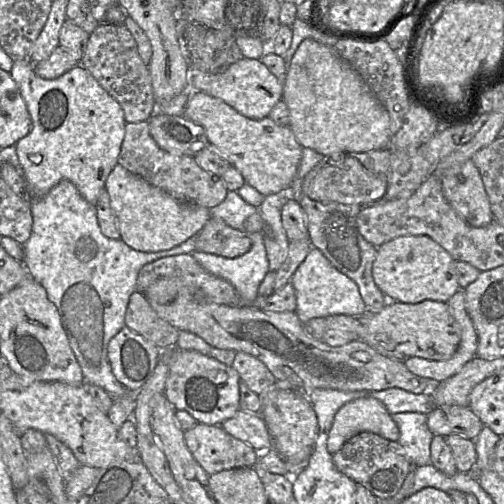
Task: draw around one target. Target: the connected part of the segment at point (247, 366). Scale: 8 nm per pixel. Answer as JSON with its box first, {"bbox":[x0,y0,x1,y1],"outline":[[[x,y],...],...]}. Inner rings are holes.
{"bbox":[231,352,277,395],"outline":[[[237,352],[231,366],[239,373],[240,380],[258,395],[273,388],[277,381],[262,361],[245,352]]]}

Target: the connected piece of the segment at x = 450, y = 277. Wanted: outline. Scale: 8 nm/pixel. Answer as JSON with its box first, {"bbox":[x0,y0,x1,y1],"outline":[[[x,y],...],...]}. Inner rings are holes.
{"bbox":[372,235,460,302],"outline":[[[403,235],[383,243],[377,249],[372,274],[388,302],[447,302],[460,289],[454,259],[437,242],[425,235]]]}

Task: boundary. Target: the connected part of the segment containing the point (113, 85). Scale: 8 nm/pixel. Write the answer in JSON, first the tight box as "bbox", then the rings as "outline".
{"bbox":[80,22,156,123],"outline":[[[99,22],[89,36],[80,64],[121,105],[126,123],[148,121],[156,112],[148,65],[140,58],[135,39],[124,24]]]}

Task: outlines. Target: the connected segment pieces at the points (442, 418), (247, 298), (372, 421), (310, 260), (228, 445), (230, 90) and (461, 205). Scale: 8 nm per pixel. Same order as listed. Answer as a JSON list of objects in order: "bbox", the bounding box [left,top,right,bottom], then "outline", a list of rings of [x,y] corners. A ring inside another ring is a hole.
[{"bbox":[427,405,484,440],"outline":[[[448,405],[435,408],[427,415],[427,425],[434,436],[460,435],[474,440],[484,424],[469,407]]]},{"bbox":[193,233,269,306],"outline":[[[248,233],[252,245],[248,252],[236,258],[194,251],[193,258],[210,274],[229,282],[237,291],[243,306],[251,306],[258,297],[258,289],[267,272],[269,263],[265,251],[264,235]]]},{"bbox":[327,397,400,454],"outline":[[[372,397],[358,398],[343,405],[335,414],[327,441],[328,451],[335,454],[350,438],[361,432],[371,432],[390,441],[398,441],[400,437],[399,428],[383,403]]]},{"bbox":[290,247,368,324],"outline":[[[312,247],[305,259],[298,266],[290,282],[296,294],[296,314],[302,324],[313,318],[327,318],[332,315],[361,317],[368,312],[360,295],[357,284],[339,272],[324,254]]]},{"bbox":[184,423,260,476],"outline":[[[196,423],[184,431],[184,440],[195,460],[209,476],[223,470],[254,467],[260,455],[220,425]]]},{"bbox":[187,57,283,119],"outline":[[[246,57],[229,65],[221,73],[206,73],[188,68],[187,86],[189,90],[205,92],[223,100],[237,112],[250,119],[267,117],[272,108],[282,99],[283,94],[283,82],[260,59]]]},{"bbox":[441,159,494,227],"outline":[[[471,159],[445,170],[441,182],[445,199],[467,224],[484,227],[494,220],[480,172]]]}]

